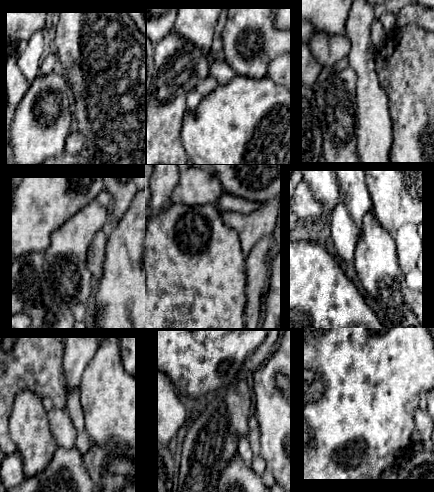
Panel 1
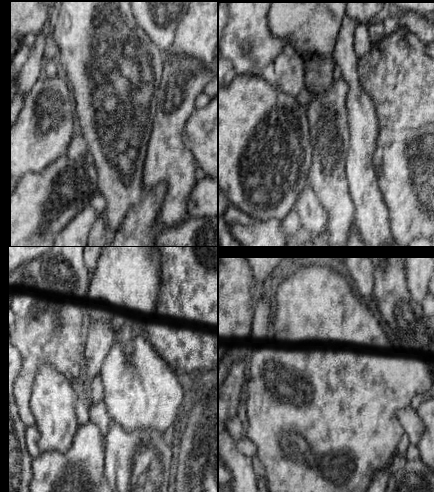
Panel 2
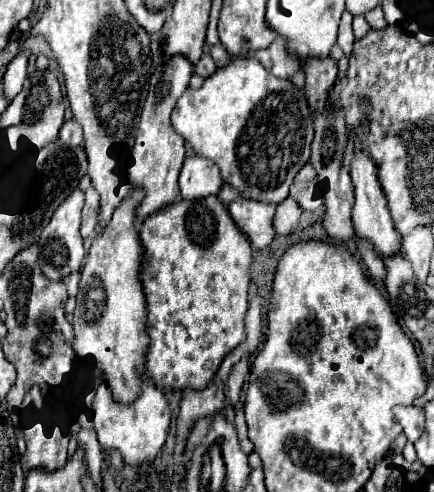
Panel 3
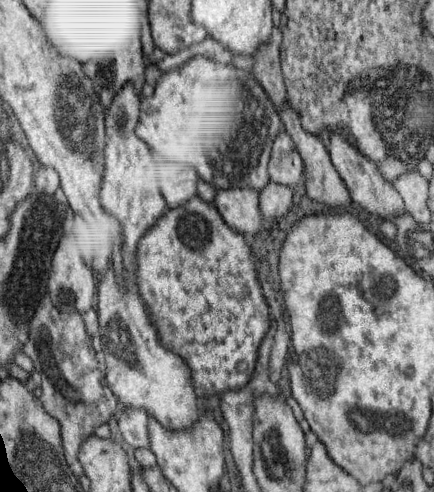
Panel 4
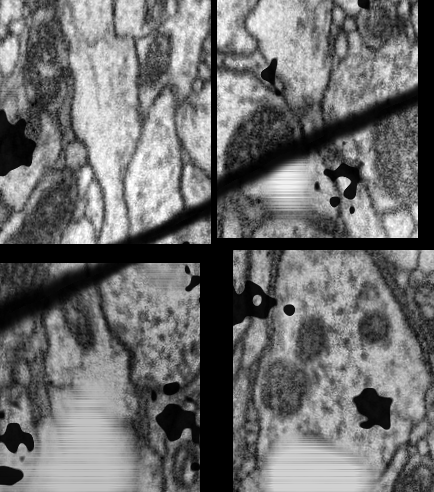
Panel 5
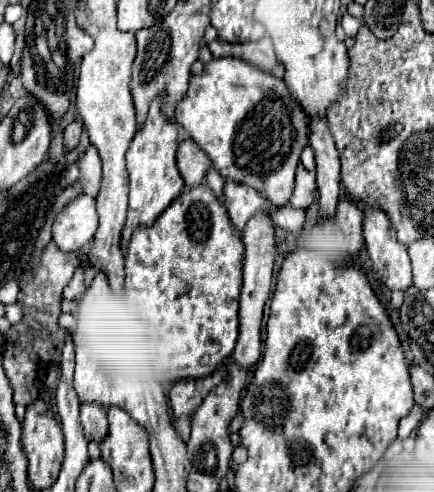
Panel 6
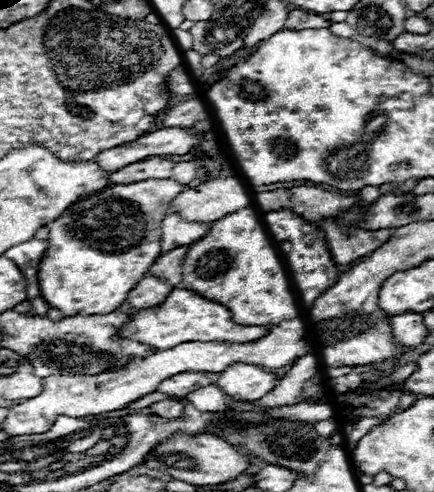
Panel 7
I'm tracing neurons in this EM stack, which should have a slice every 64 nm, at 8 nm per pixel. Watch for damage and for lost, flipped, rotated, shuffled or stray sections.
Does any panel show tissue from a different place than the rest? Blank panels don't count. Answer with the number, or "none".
none

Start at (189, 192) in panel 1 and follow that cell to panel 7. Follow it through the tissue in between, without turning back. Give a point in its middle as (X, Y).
(153, 289)

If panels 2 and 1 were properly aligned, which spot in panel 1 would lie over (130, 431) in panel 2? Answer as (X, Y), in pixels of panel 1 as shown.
(109, 458)

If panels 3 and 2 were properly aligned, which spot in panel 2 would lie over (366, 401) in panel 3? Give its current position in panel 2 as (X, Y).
(369, 396)

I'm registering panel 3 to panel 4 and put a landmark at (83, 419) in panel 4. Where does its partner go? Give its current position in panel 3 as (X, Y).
(38, 372)

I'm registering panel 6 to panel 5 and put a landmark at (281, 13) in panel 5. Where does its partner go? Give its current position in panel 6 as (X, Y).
(290, 4)

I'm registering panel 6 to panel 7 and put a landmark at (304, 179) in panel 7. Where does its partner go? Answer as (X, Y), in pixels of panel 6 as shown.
(261, 365)

